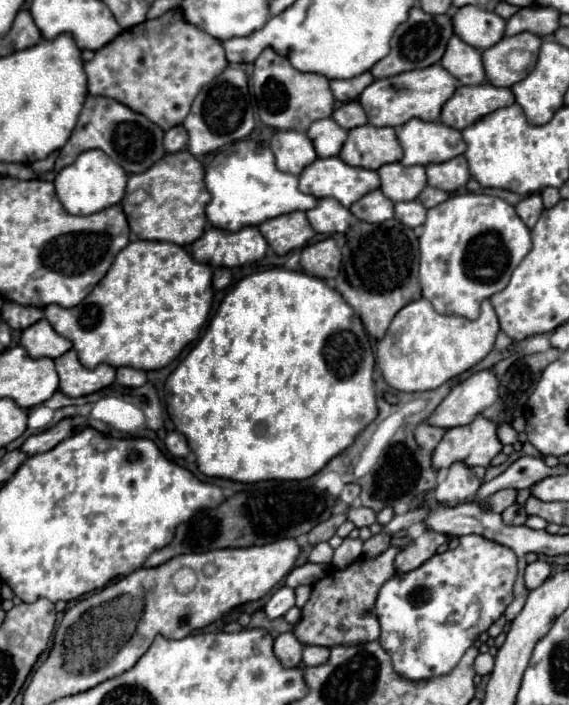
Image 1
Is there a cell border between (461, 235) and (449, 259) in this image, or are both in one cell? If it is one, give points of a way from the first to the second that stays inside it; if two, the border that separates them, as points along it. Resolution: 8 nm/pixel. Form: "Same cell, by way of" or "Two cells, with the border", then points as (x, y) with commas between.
Same cell, by way of (460, 248)

